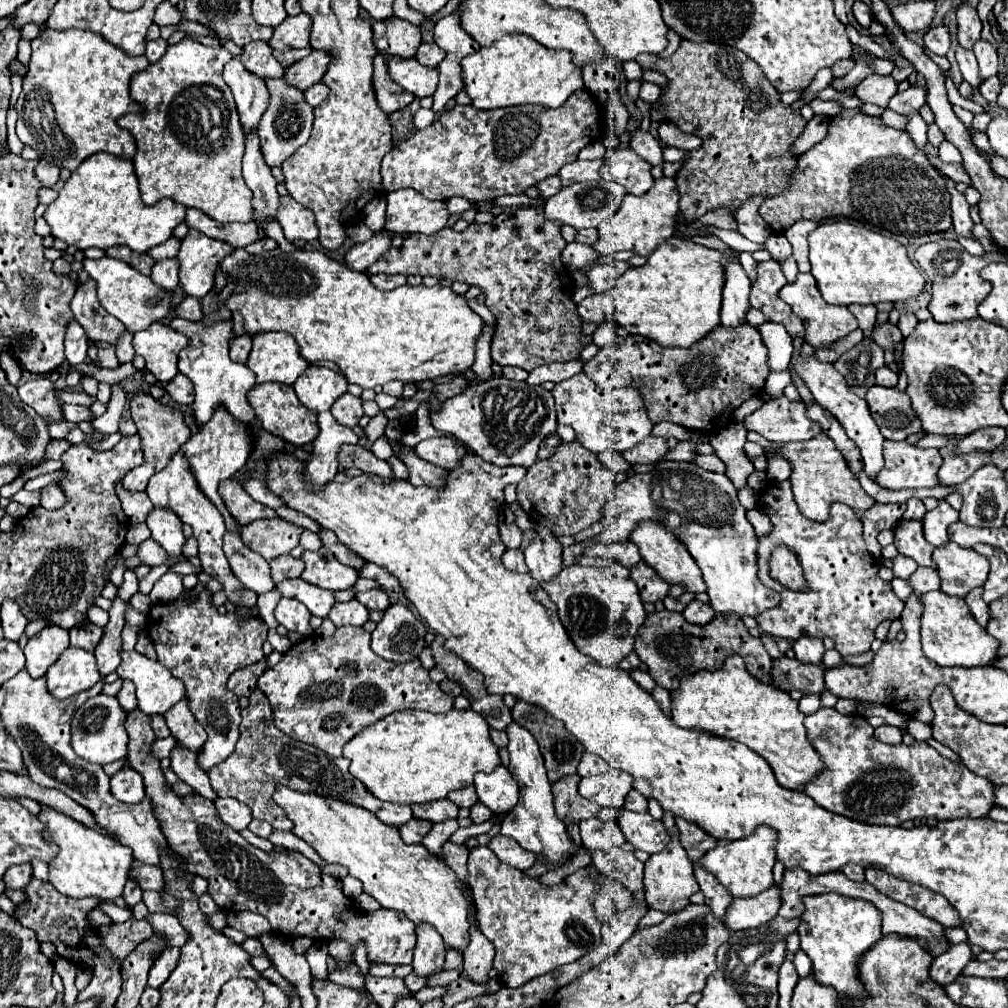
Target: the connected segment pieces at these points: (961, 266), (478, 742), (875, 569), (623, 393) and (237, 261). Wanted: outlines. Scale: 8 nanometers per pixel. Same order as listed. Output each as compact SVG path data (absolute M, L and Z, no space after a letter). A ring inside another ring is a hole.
M947 239L931 241L931 243L925 243L925 245L917 247L915 249L915 261L931 277L931 283L933 283L933 291L931 291L933 297L931 297L931 303L929 303L929 311L931 311L933 319L939 321L939 323L975 319L979 315L977 313L979 303L991 291L991 283L981 279L979 271L987 263L999 261L999 259L1003 259L1003 257L997 251L987 253L985 257L973 257L961 245L957 245L955 241L947 241Z
M451 709L447 713L427 713L427 711L397 711L379 723L373 723L371 727L363 729L359 735L355 735L345 747L343 755L351 761L349 771L355 779L359 779L373 795L377 795L381 801L389 803L427 803L435 799L447 797L449 791L463 789L467 785L473 785L473 775L477 771L495 771L497 765L501 765L497 747L493 745L489 737L487 721L475 713L473 709Z
M789 481L767 485L759 493L759 509L769 515L773 523L769 539L759 539L759 579L781 595L779 607L755 617L761 631L791 641L799 637L829 637L843 655L869 651L877 625L885 619L899 619L905 603L893 593L891 585L879 577L879 563L865 549L861 521L855 511L843 503L833 503L827 521L817 523L807 519L793 499ZM779 545L787 545L797 553L809 591L793 591L769 577L769 559Z
M581 371L571 379L555 383L551 393L555 397L559 425L573 427L577 441L591 453L603 453L609 449L625 451L629 447L639 445L645 437L651 435L653 423L647 417L643 395L637 385L619 389L601 389Z
M235 249L219 263L219 271L225 271L227 281L235 279L235 291L223 305L231 313L241 313L245 333L289 333L295 337L303 359L309 363L331 361L339 365L349 383L357 383L363 389L385 385L393 379L413 383L469 369L475 361L475 339L485 325L485 321L469 309L465 297L455 295L451 287L403 285L385 293L369 281L367 273L351 271L347 265L329 259L321 251L297 249L293 253L283 253L281 249L273 249L251 255L245 249Z

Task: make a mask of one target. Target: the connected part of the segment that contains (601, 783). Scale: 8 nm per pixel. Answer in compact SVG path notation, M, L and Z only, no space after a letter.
M609 769L607 773L583 777L579 783L579 793L601 805L601 807L617 807L621 809L625 803L625 795L633 789L633 775L619 769Z

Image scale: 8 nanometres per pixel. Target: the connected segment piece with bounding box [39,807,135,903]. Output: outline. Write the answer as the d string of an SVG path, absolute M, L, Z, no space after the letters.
M43 807L39 819L47 825L47 839L51 839L59 845L59 855L57 855L55 863L49 865L49 881L59 893L63 893L67 897L75 897L75 899L95 897L105 903L111 903L113 899L123 895L123 887L129 877L129 869L135 861L133 851L129 847L115 843L115 841L87 829L79 821L75 821L63 813L51 811L49 807Z

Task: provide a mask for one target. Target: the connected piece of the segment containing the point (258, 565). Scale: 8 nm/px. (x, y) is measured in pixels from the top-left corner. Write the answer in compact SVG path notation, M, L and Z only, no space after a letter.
M225 533L223 551L229 559L233 575L257 595L267 593L275 587L269 575L269 563L255 551L251 551L239 537L239 533Z

